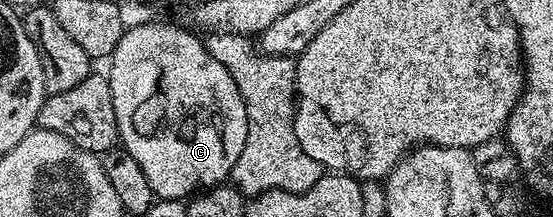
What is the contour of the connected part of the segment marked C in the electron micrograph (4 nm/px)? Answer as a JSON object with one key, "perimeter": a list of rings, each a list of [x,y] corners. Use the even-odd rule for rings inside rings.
{"perimeter":[[[147,21],[144,25],[135,25],[124,28],[121,35],[121,43],[117,43],[117,47],[111,53],[109,64],[111,64],[111,73],[109,72],[109,80],[111,83],[111,94],[113,95],[113,111],[117,115],[117,127],[119,128],[119,140],[122,148],[129,151],[129,155],[133,155],[133,159],[137,159],[137,163],[141,163],[141,171],[145,171],[145,179],[149,179],[149,187],[155,192],[156,198],[180,198],[187,199],[196,191],[206,190],[208,187],[214,187],[220,183],[226,182],[231,175],[231,168],[237,163],[237,159],[241,155],[241,151],[245,147],[245,135],[247,134],[247,116],[245,115],[245,103],[241,99],[241,91],[237,91],[237,83],[233,83],[233,75],[229,75],[229,71],[225,71],[225,67],[221,67],[221,63],[217,63],[217,59],[213,59],[213,55],[209,55],[206,44],[202,40],[199,41],[194,37],[196,34],[190,28],[182,29],[179,25],[162,25],[159,21]]]}

